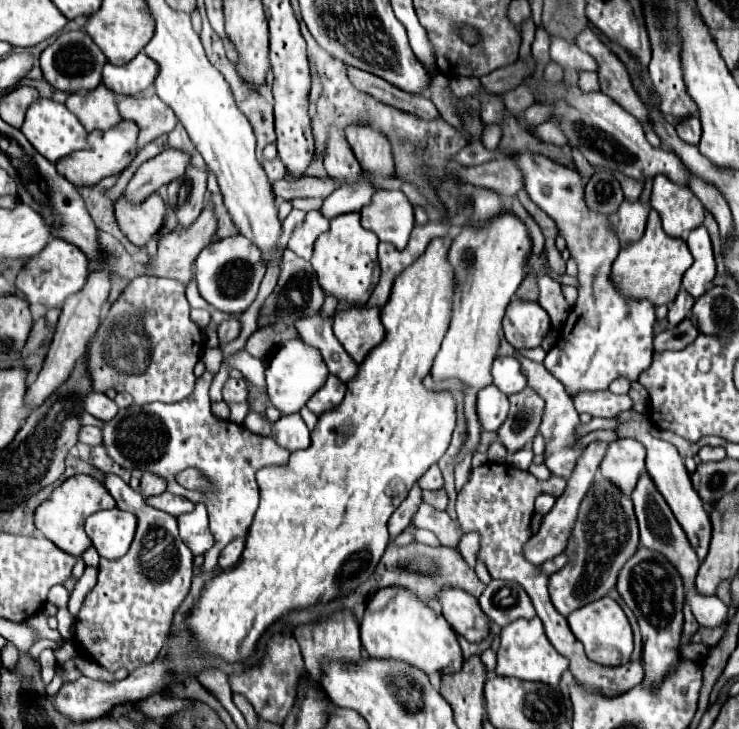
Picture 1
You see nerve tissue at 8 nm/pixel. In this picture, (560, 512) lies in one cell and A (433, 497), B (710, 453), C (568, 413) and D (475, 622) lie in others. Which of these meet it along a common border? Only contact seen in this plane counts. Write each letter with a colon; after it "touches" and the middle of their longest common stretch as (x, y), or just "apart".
A: apart
B: apart
C: touches (575, 464)
D: apart

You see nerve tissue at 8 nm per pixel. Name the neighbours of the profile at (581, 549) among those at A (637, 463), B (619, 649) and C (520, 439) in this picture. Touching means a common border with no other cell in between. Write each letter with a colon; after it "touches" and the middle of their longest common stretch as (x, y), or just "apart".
A: touches (613, 485)
B: touches (586, 603)
C: apart

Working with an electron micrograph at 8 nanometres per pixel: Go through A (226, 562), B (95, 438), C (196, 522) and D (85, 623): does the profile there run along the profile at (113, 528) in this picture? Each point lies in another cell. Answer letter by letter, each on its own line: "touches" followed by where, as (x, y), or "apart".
A: apart
B: apart
C: apart
D: touches (132, 538)

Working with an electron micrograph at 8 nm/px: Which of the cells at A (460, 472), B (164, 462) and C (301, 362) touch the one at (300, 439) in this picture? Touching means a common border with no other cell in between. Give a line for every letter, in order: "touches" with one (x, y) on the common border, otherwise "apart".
A: apart
B: touches (279, 445)
C: touches (289, 413)

